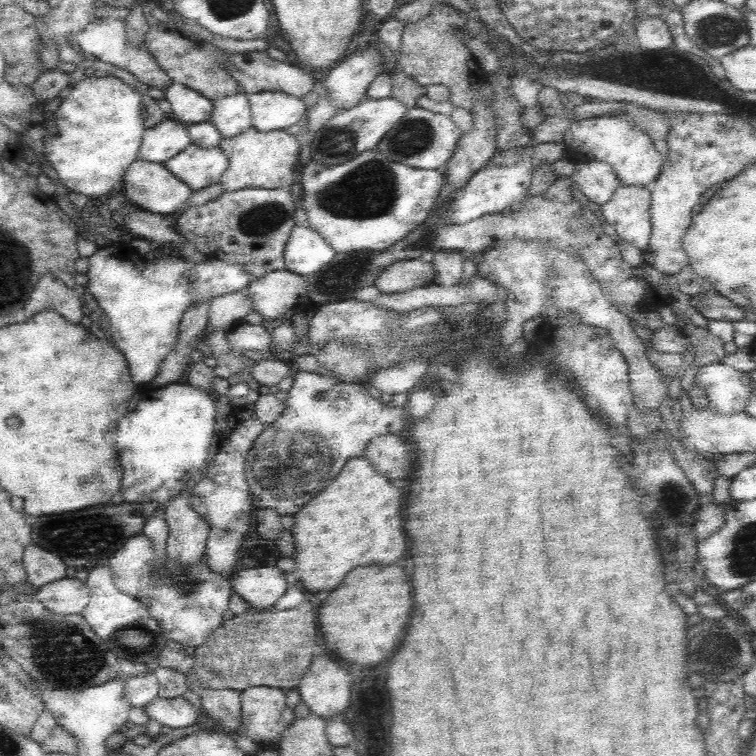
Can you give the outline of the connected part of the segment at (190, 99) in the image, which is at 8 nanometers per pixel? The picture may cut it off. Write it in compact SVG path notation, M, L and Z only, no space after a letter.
M173 82L166 88L166 100L170 102L171 117L191 125L208 121L211 117L213 103L210 99L201 96L198 92Z

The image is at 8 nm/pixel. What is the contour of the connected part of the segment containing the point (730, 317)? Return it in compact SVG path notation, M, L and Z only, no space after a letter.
M716 289L692 297L691 306L695 312L708 320L728 320L730 322L743 320L743 311L728 298L721 296Z

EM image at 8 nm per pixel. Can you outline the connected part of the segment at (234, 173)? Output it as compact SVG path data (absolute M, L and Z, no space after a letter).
M252 126L239 135L222 139L219 147L228 157L228 168L220 176L220 185L226 191L290 186L290 180L294 180L294 164L300 160L301 150L296 135L284 130L262 132Z

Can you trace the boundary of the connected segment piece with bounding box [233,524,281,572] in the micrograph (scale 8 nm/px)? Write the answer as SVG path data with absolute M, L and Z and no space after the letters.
M254 524L248 526L248 532L244 534L240 546L238 546L238 562L233 572L246 568L272 567L276 566L276 560L281 554L273 540L264 538L254 528Z

